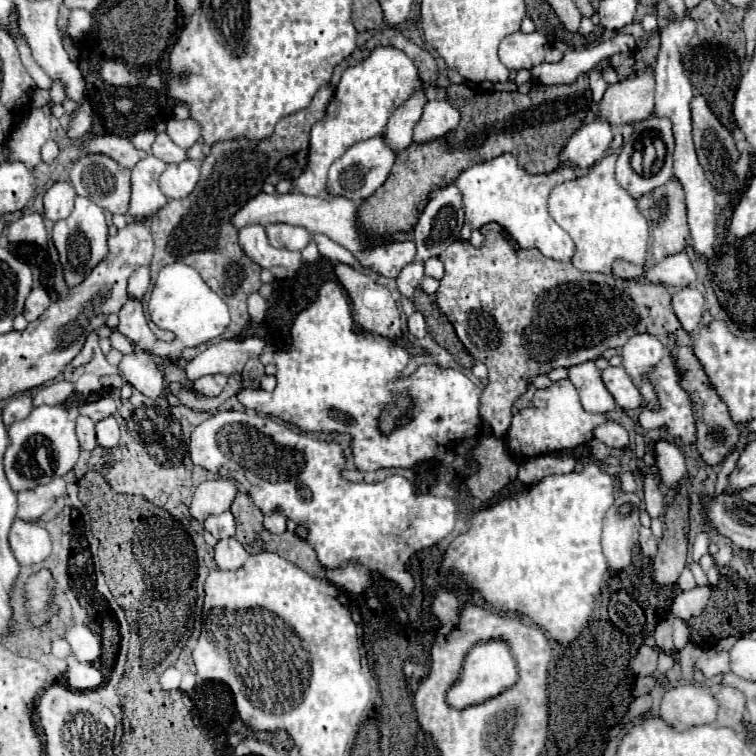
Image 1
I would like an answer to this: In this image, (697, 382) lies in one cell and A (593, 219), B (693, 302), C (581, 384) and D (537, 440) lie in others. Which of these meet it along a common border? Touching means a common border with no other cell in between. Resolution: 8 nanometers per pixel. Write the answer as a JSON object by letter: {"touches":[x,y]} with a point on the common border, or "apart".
{"A":{"touches":[589,271]},"B":{"touches":[677,316]},"C":{"touches":[581,362]},"D":{"touches":[508,427]}}

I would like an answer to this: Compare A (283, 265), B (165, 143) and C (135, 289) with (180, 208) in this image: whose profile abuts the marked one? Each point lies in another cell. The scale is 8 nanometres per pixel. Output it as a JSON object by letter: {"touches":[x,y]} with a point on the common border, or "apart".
{"A":{"touches":[245,252]},"B":"apart","C":{"touches":[150,273]}}

